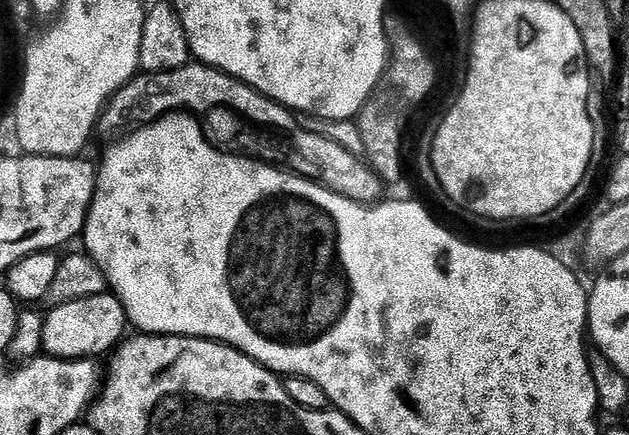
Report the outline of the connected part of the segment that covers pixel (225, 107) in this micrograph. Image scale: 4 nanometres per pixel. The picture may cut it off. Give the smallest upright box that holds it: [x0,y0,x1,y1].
[102,61,385,205]

